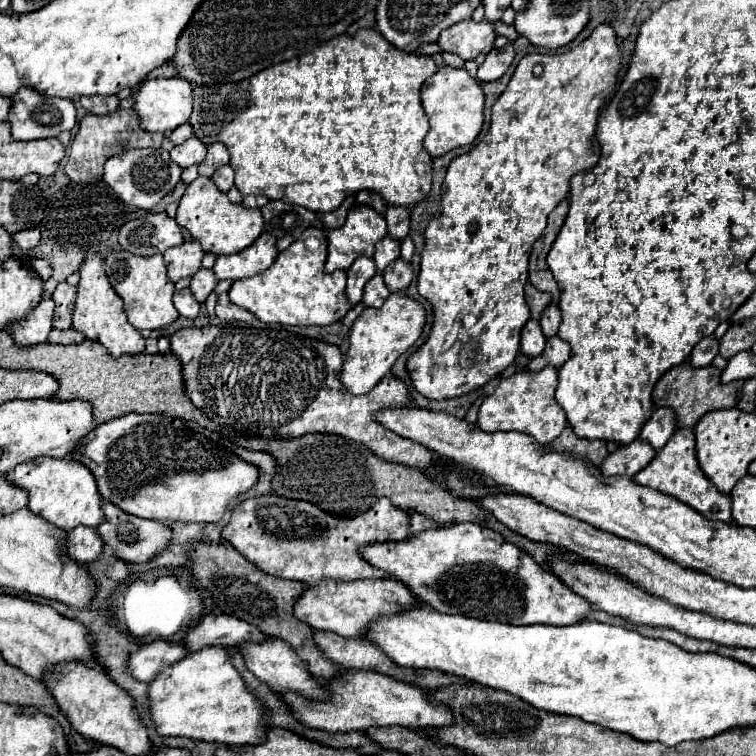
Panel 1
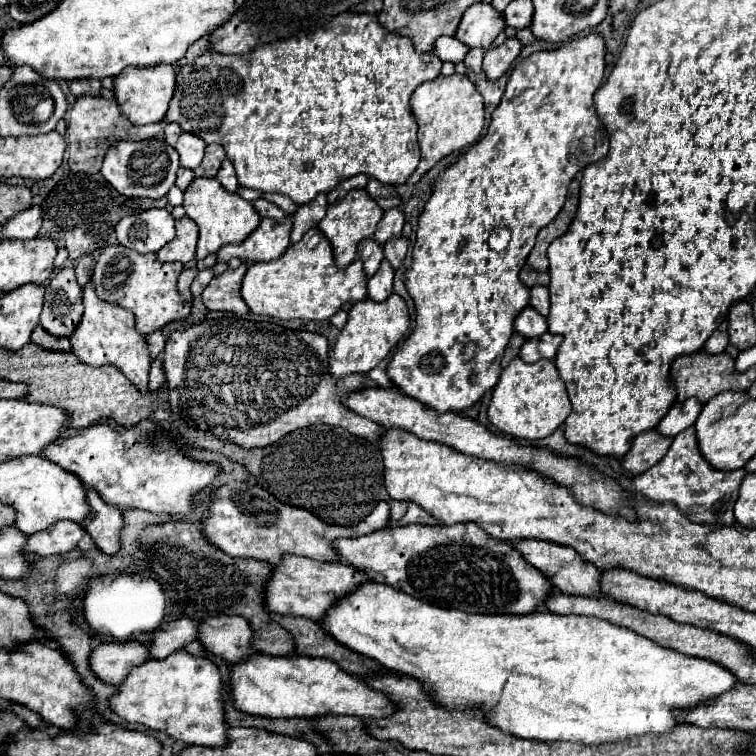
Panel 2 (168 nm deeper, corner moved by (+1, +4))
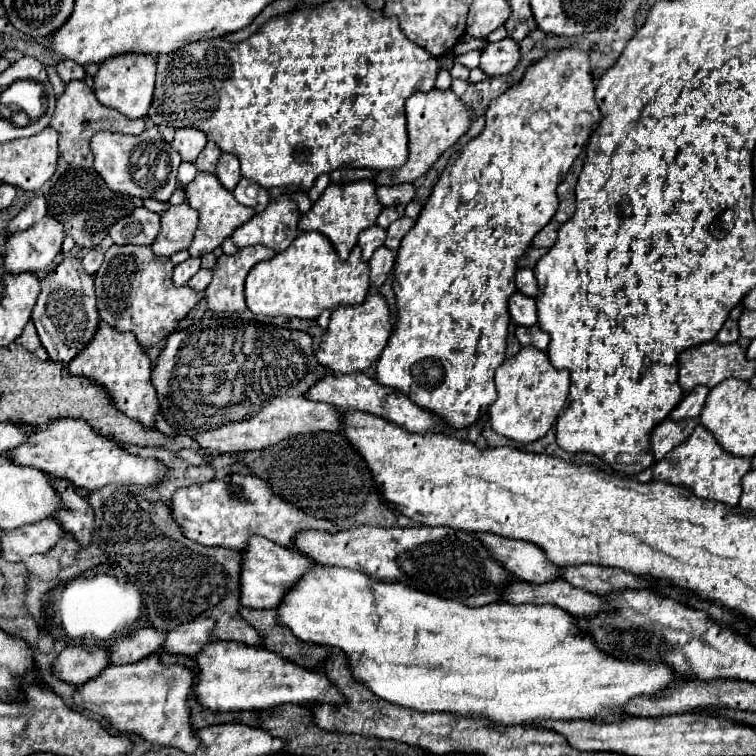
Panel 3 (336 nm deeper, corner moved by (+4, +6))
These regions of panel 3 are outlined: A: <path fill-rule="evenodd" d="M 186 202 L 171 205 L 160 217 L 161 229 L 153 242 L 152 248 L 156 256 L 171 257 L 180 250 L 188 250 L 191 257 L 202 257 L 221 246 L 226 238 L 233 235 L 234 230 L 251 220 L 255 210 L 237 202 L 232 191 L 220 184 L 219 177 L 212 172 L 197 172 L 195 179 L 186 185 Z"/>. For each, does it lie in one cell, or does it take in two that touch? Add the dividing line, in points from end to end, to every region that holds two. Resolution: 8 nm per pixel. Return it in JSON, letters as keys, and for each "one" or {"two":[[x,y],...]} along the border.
{"A":{"two":[[186,202],[197,213],[196,229],[187,248]]}}

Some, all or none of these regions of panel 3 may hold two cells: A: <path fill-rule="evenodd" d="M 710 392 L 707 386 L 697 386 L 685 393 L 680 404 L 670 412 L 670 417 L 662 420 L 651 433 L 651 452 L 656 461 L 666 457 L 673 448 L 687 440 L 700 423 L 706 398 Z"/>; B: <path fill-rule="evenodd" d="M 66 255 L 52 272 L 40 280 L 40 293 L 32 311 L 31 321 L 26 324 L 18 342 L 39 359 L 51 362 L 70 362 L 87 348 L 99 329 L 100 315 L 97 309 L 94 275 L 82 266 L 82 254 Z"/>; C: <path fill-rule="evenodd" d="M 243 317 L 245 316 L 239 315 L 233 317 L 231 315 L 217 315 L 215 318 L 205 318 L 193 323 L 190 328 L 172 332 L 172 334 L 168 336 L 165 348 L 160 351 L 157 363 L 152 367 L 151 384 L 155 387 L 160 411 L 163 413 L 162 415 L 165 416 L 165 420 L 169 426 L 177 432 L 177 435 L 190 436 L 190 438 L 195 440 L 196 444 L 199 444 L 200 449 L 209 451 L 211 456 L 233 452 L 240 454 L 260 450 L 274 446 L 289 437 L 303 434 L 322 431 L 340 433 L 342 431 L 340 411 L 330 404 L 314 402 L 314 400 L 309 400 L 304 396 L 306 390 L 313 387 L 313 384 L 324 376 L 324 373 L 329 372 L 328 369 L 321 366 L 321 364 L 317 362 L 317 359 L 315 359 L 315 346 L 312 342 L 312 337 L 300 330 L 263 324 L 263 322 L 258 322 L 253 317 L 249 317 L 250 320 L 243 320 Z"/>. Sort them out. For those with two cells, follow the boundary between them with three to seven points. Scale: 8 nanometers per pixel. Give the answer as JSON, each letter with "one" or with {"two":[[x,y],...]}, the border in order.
{"A":{"two":[[699,417],[678,420],[669,418]]},"B":{"two":[[32,320],[40,345],[46,351],[48,358]]},"C":"one"}

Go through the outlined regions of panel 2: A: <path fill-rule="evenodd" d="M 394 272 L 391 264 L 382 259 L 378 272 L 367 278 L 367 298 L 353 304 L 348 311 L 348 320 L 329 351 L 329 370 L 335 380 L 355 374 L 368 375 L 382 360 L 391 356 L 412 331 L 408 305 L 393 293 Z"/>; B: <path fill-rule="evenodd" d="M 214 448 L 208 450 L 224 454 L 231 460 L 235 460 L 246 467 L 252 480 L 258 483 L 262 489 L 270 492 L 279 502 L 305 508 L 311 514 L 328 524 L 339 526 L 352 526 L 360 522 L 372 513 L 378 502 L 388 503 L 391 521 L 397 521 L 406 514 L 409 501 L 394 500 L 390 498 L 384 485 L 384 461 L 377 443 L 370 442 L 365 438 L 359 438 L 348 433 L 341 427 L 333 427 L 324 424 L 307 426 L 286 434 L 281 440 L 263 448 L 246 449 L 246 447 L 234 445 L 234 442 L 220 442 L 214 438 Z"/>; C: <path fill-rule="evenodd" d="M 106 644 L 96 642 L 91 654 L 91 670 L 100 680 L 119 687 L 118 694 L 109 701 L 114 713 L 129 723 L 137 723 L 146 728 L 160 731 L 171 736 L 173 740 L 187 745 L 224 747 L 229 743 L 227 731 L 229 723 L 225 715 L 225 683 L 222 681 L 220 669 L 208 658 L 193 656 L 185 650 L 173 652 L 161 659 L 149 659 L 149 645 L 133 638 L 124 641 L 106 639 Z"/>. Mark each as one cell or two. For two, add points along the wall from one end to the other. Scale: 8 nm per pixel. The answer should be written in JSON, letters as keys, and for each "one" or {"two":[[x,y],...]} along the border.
{"A":{"two":[[392,293],[381,301],[375,301],[370,297],[367,298]]},"B":"one","C":{"two":[[148,659],[135,666],[126,675],[119,687]]}}

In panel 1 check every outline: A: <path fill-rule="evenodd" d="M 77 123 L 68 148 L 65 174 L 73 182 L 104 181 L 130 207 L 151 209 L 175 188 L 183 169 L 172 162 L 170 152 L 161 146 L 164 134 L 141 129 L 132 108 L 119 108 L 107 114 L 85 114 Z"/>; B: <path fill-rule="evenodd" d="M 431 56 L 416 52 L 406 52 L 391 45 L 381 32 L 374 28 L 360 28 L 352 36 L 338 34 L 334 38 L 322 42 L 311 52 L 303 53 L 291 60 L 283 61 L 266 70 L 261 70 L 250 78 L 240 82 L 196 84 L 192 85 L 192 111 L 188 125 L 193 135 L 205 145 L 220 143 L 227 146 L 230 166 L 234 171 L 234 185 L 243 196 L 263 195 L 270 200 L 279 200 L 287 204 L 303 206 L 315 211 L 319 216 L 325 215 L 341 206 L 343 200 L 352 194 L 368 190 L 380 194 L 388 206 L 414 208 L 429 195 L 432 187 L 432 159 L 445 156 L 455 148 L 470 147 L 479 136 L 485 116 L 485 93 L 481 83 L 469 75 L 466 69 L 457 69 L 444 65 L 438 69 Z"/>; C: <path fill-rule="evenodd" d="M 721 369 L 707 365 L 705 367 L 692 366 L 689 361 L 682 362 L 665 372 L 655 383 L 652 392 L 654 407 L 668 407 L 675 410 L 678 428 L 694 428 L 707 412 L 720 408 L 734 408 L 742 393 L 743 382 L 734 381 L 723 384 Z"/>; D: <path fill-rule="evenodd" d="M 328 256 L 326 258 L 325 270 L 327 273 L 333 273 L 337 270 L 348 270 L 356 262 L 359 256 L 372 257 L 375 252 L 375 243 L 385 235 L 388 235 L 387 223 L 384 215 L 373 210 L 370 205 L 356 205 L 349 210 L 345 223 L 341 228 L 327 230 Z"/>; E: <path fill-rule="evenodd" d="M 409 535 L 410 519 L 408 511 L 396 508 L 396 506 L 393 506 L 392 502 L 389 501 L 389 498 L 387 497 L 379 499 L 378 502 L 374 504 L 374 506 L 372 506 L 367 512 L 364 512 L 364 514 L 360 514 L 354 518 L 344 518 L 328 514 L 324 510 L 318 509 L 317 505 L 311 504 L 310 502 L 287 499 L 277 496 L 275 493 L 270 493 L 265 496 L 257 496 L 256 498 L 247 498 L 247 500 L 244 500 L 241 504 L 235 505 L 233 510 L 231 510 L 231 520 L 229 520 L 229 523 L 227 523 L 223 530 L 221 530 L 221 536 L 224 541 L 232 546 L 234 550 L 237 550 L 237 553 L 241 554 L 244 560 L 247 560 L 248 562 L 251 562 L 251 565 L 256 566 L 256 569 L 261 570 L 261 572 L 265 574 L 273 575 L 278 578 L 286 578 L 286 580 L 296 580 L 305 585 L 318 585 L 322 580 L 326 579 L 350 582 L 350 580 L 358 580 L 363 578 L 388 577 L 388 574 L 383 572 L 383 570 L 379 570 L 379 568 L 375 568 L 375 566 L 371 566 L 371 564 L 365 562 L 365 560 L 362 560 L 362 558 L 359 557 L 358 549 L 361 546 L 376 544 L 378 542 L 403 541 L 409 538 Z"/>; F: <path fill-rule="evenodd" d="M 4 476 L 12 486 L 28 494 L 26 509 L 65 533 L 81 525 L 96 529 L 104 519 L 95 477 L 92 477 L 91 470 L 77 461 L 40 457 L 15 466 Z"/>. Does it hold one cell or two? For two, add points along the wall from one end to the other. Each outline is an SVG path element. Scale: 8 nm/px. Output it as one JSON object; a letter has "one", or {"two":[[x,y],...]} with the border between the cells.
{"A":{"two":[[160,147],[127,148],[115,153],[103,165],[102,180]]},"B":{"two":[[438,70],[420,86],[419,90],[420,103],[429,125],[422,146],[431,159]]},"C":"one","D":"one","E":"one","F":"one"}

